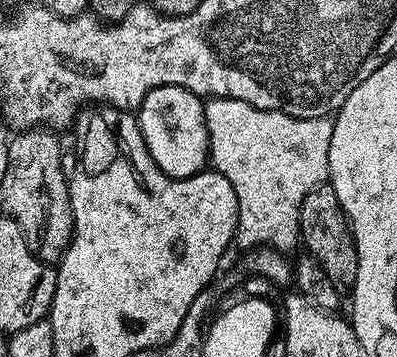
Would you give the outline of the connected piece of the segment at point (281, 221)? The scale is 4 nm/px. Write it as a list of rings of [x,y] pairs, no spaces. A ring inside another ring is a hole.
[[[212,97],[204,106],[206,127],[210,136],[209,164],[213,172],[224,175],[224,179],[232,183],[232,191],[236,191],[238,222],[234,240],[237,248],[253,251],[265,247],[274,249],[277,253],[293,254],[293,249],[300,245],[298,224],[304,195],[308,195],[308,191],[323,184],[330,176],[328,151],[332,147],[334,117],[300,119],[282,111],[252,107],[231,97]]]

